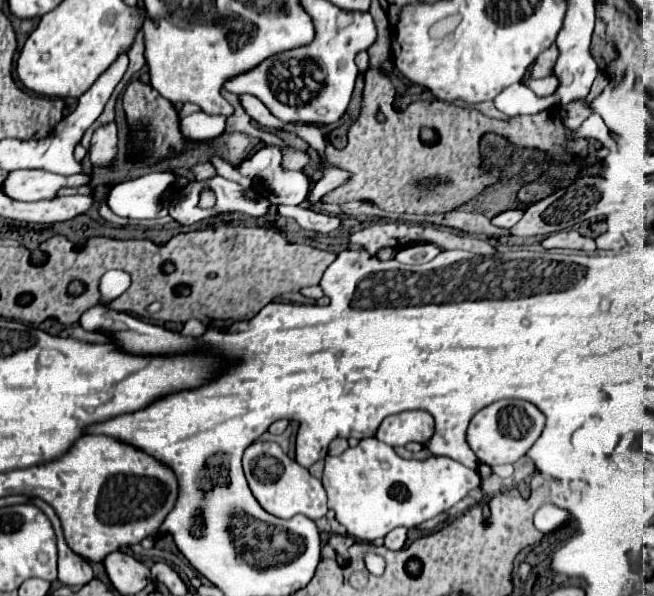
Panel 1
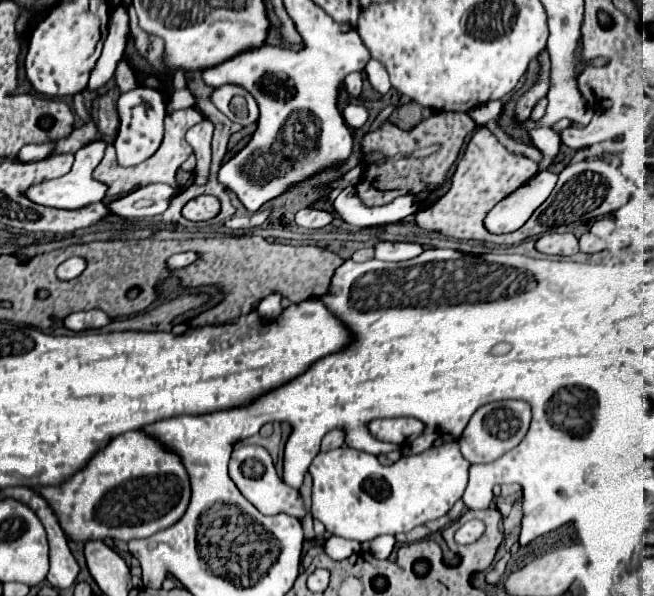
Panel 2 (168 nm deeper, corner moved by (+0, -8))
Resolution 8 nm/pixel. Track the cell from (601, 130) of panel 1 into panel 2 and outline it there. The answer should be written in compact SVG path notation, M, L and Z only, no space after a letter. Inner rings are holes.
M533 128L527 132L531 144L541 152L541 160L539 160L539 170L545 170L553 158L557 156L557 150L561 146L561 140L555 132L551 132L549 128Z

